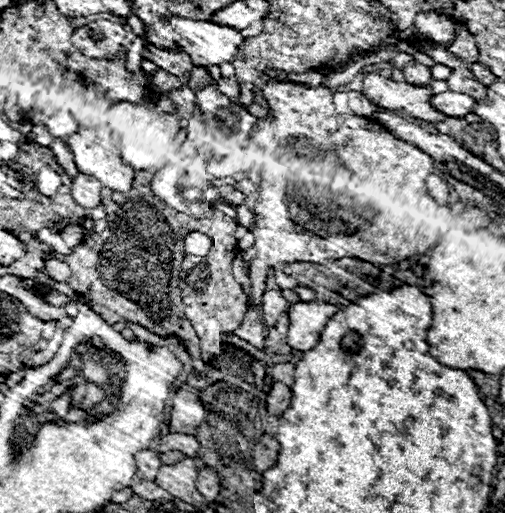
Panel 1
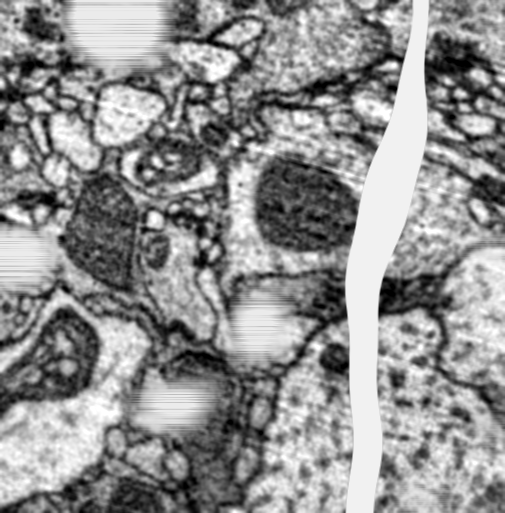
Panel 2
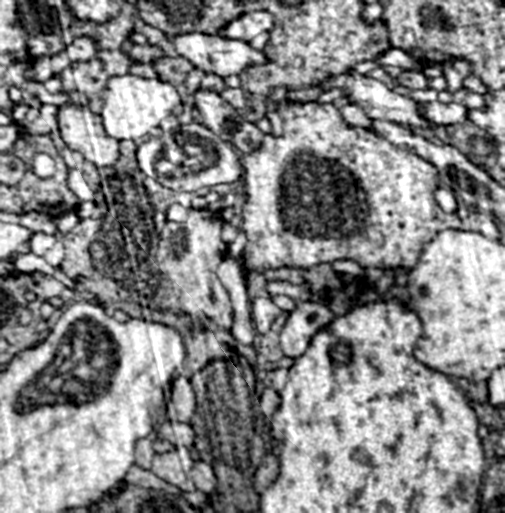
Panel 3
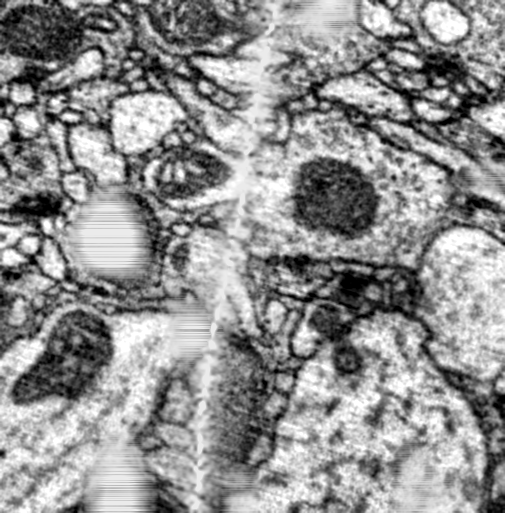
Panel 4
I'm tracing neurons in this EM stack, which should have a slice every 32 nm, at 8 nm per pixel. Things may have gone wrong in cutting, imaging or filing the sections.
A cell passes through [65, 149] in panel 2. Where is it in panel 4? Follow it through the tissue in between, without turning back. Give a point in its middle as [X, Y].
[90, 146]

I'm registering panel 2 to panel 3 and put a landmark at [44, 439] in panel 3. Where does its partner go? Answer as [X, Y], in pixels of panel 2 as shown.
[19, 428]

